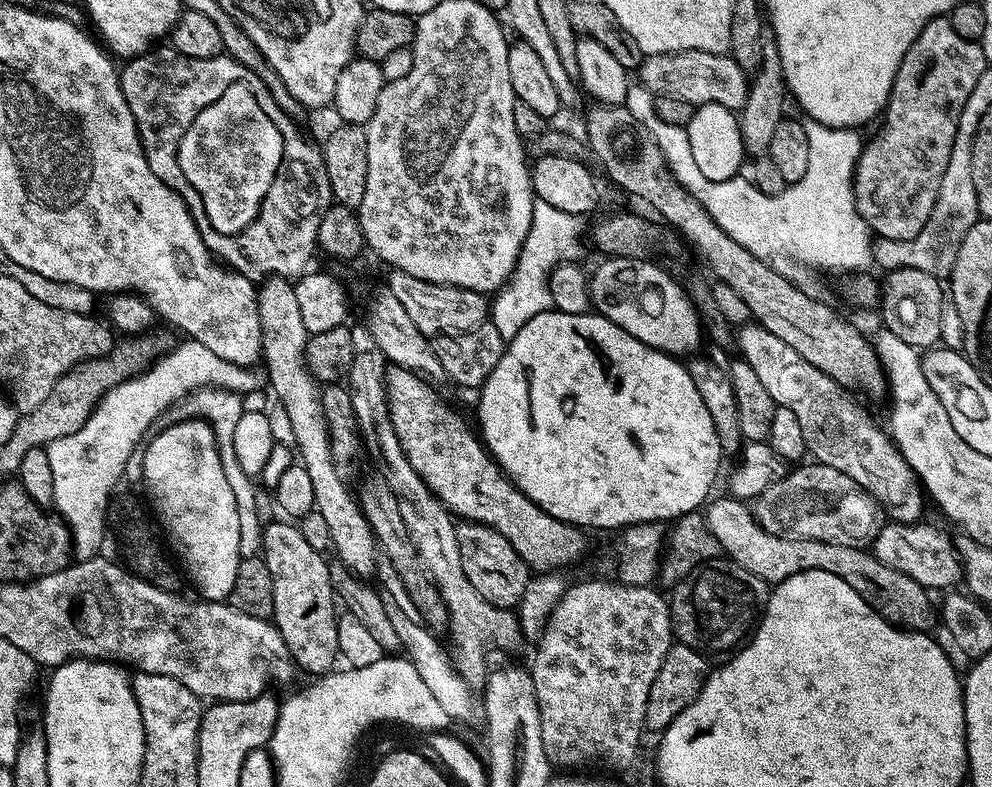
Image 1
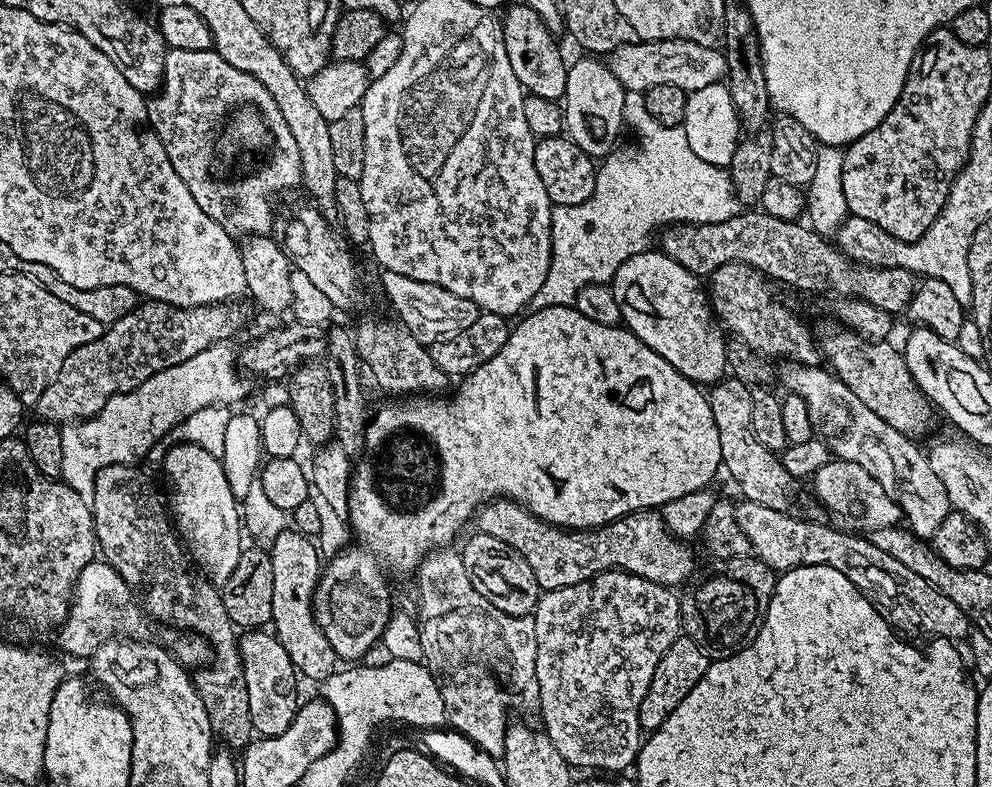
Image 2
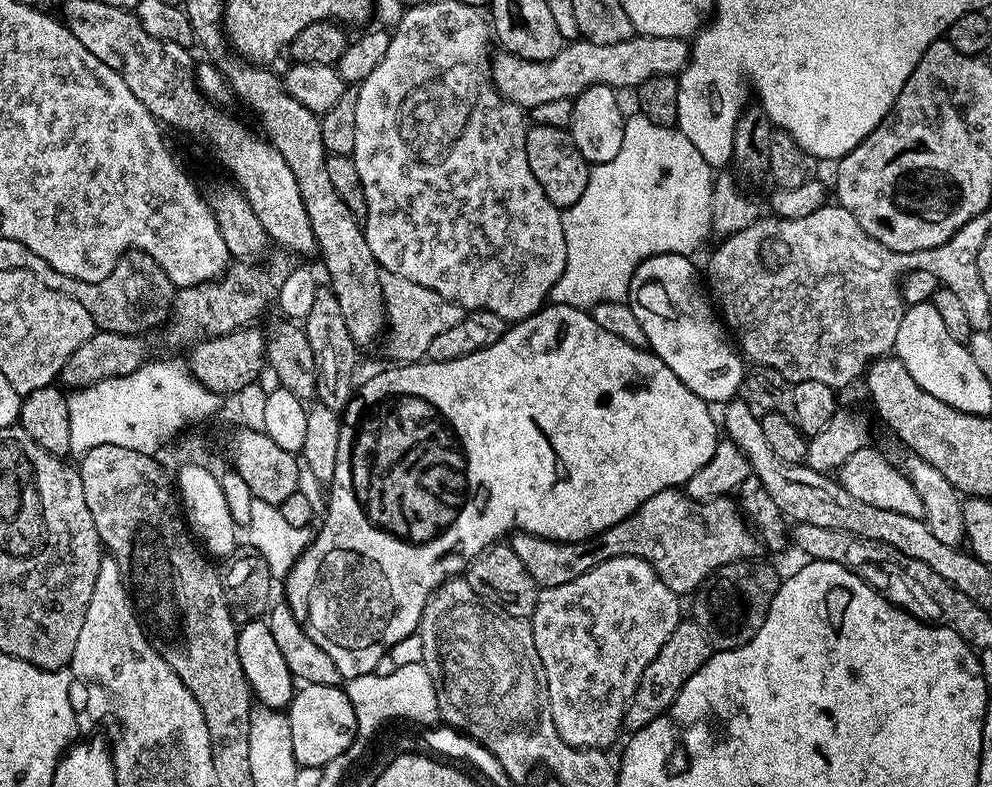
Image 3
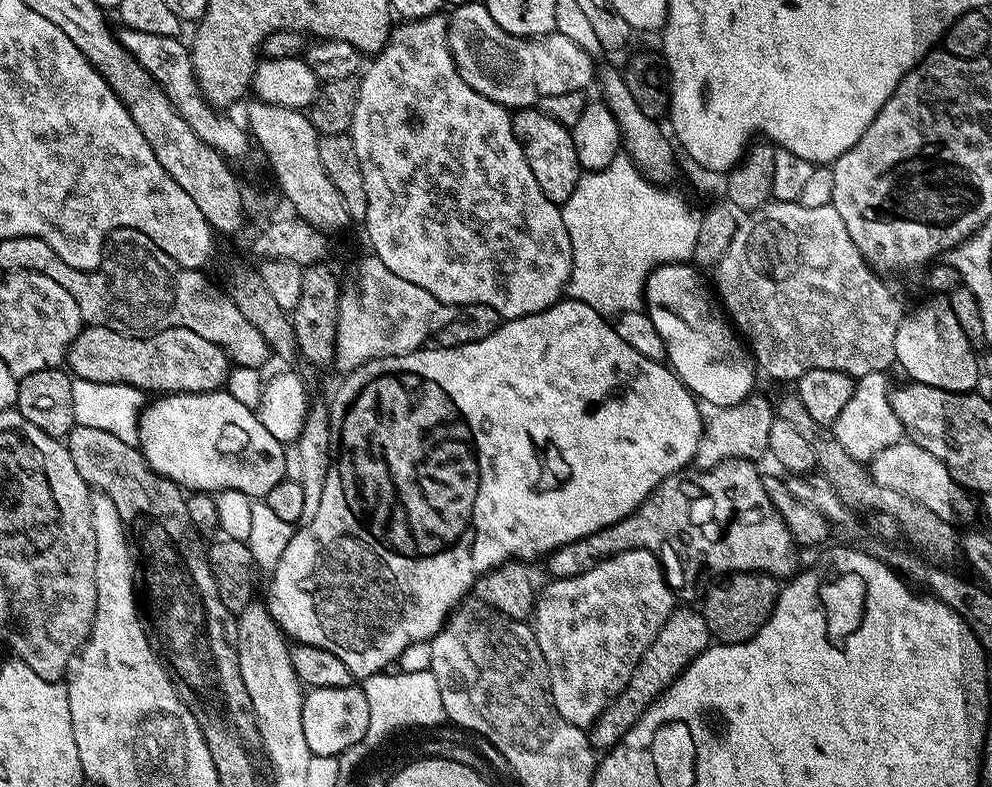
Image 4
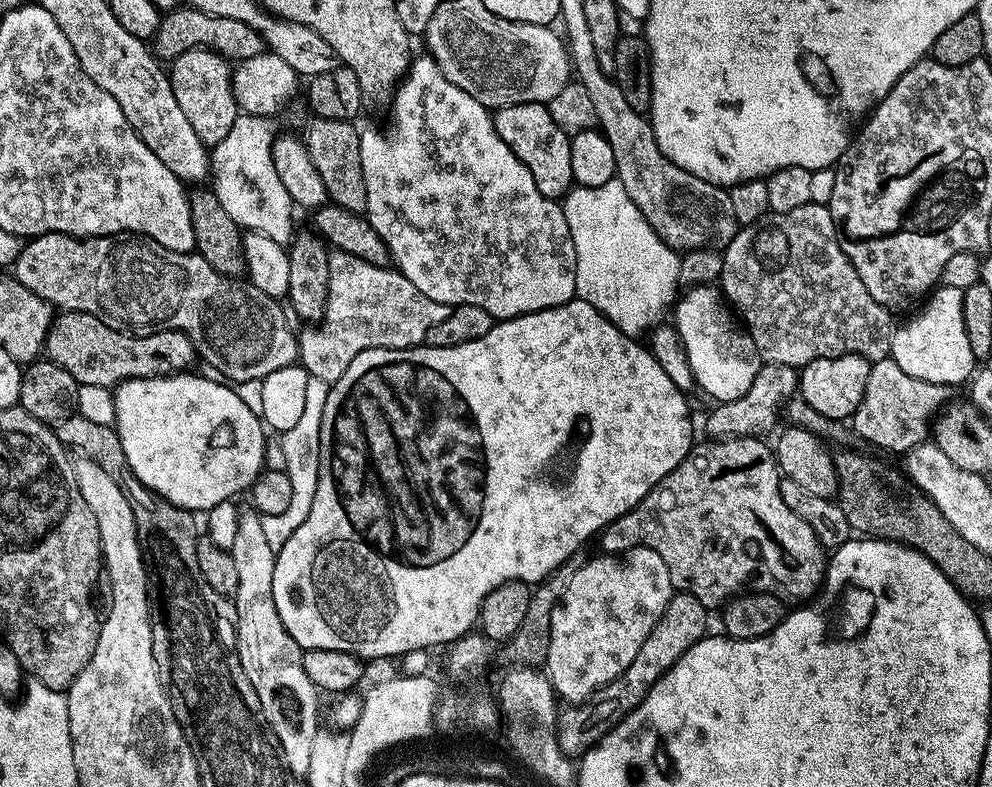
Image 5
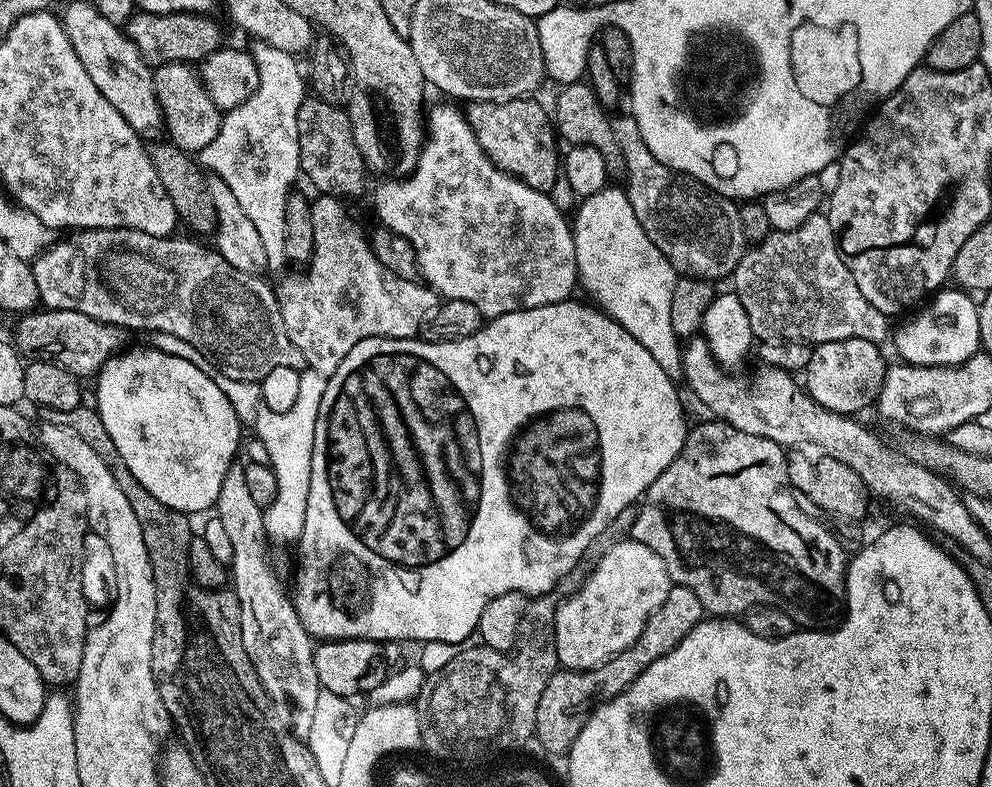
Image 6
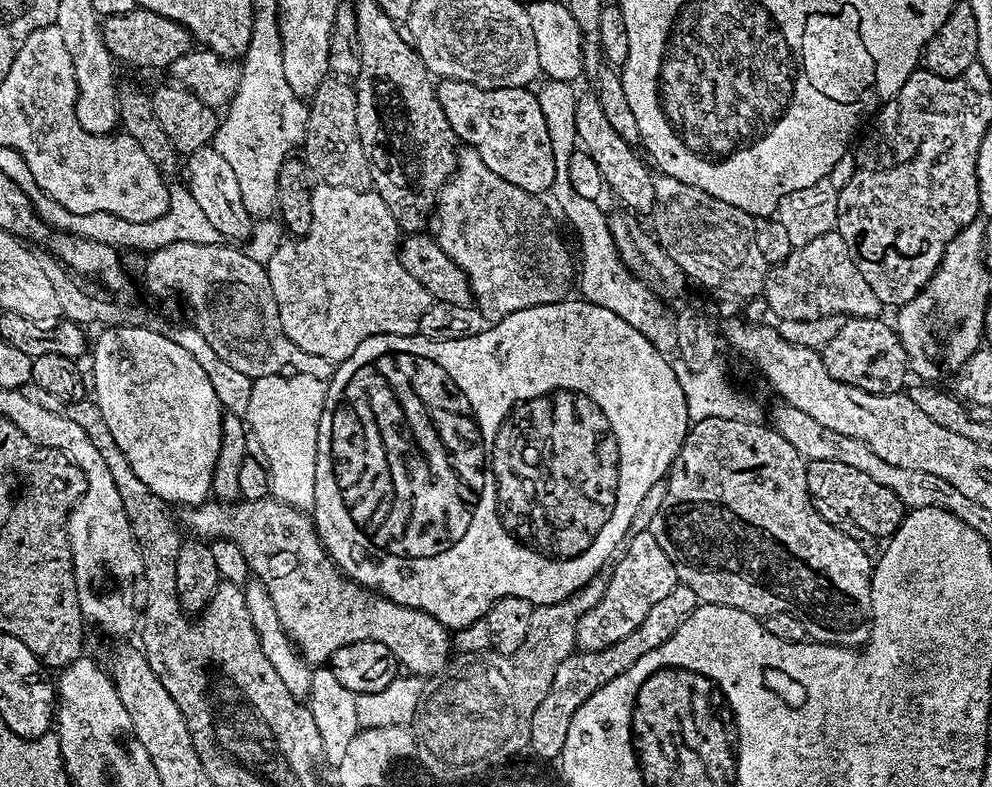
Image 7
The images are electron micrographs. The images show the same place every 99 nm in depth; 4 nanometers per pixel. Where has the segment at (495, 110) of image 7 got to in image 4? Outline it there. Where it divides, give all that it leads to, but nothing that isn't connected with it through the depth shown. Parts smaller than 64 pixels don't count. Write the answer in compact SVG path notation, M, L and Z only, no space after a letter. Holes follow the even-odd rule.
M536 106L519 109L512 117L512 129L522 146L522 154L526 154L526 162L530 162L530 170L534 170L534 178L538 178L538 186L542 186L542 194L550 202L563 206L574 194L582 175L570 129L554 122L554 118L546 118Z

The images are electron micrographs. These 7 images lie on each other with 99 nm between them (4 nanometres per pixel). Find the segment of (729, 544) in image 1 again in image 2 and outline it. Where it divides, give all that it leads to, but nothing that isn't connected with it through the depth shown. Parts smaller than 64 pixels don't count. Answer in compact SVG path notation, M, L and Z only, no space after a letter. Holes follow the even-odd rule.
M745 499L735 505L736 527L749 540L751 551L758 559L766 562L766 566L770 566L777 573L783 574L802 566L831 566L833 570L842 570L842 574L846 574L846 578L854 582L859 592L871 594L873 597L889 596L892 600L900 599L901 614L910 623L921 624L929 632L929 637L960 642L964 635L964 639L969 635L968 615L958 606L954 606L954 602L950 602L946 594L930 586L926 578L918 578L914 570L902 566L898 558L890 558L890 554L878 550L878 546L874 546L855 531L839 532L828 524L819 524L816 520L803 520L800 516L792 515Z

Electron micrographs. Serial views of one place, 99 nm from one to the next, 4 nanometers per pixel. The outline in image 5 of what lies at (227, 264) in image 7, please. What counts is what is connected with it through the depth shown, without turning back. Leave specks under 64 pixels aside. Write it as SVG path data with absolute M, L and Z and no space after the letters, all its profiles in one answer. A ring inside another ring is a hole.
M61 232L33 236L21 247L16 258L14 279L34 290L34 294L51 304L53 309L94 314L94 318L106 322L111 328L135 330L140 334L149 330L185 332L192 339L199 359L217 368L221 377L229 376L224 378L232 382L263 380L274 370L288 367L298 360L298 336L295 331L292 333L288 325L289 313L277 297L262 294L262 290L251 286L245 287L244 292L239 279L214 270L197 251L167 252L161 244L134 232L87 238Z

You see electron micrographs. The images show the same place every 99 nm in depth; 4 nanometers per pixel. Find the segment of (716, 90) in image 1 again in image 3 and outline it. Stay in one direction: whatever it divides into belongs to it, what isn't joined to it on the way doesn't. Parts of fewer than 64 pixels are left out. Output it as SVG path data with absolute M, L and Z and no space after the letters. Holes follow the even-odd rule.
M633 34L626 42L614 42L610 46L598 46L591 44L589 40L576 38L573 44L572 41L565 43L560 52L554 54L554 58L549 60L523 60L505 51L501 51L499 55L491 57L492 85L507 103L519 104L521 108L531 110L534 106L542 106L542 102L554 102L554 98L572 100L595 84L608 84L617 90L623 90L623 88L636 90L655 76L676 76L683 72L688 64L690 44L684 38L658 38Z

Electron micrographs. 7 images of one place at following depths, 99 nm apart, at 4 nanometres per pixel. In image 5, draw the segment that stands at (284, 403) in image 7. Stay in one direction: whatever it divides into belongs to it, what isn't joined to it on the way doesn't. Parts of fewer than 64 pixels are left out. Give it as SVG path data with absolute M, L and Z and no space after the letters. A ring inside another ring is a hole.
M309 376L306 382L306 398L303 407L302 418L285 432L279 433L278 441L282 451L286 454L286 466L284 473L290 478L290 506L282 510L282 514L266 515L263 520L272 520L272 532L276 534L276 540L286 540L302 522L306 522L306 516L310 514L310 506L314 506L314 492L318 490L318 470L320 469L320 427L322 426L322 406L326 406L329 384L318 378Z

